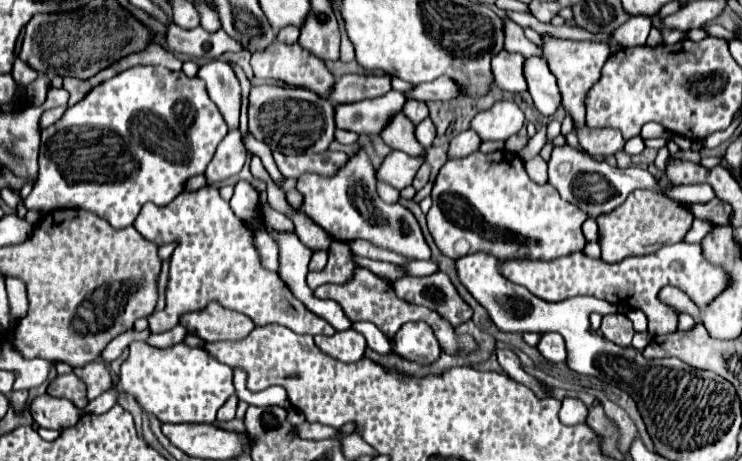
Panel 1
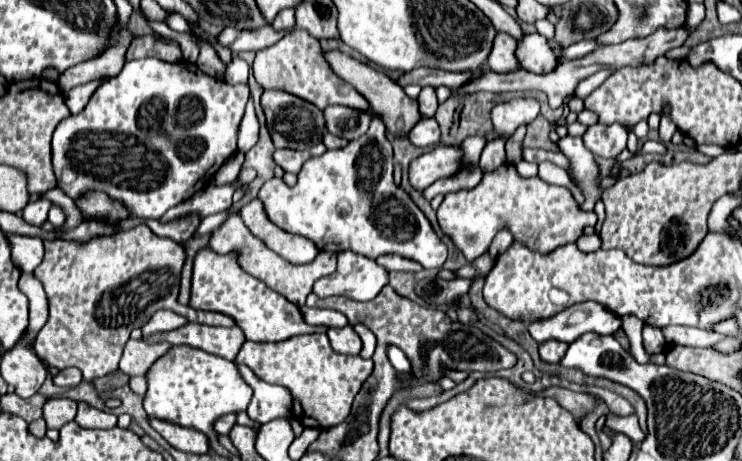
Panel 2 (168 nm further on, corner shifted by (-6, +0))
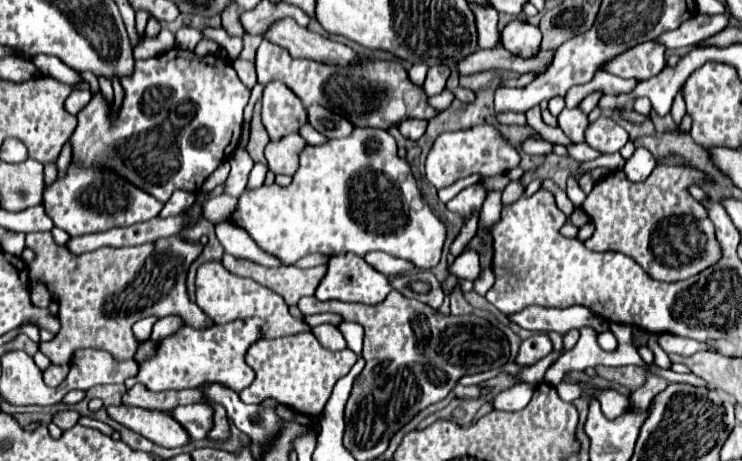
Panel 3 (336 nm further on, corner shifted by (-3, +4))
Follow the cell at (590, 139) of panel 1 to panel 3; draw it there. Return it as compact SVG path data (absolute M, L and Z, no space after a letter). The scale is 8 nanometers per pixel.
M599 116L595 122L589 124L587 132L585 132L585 142L599 150L601 154L611 154L611 152L619 152L625 142L629 140L625 128L621 128L617 122L613 122L607 116Z

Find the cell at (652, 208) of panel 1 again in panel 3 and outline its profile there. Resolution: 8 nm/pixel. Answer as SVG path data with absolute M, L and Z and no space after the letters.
M657 164L655 170L643 182L631 182L623 170L609 172L603 180L595 182L591 194L587 196L587 200L581 206L589 214L591 222L595 224L593 236L583 242L585 248L595 250L595 252L605 252L605 250L623 252L623 254L631 256L649 276L653 276L657 280L665 280L665 282L685 280L705 268L709 268L709 264L715 264L721 250L717 248L717 240L715 240L715 232L713 232L713 224L709 220L707 208L689 194L689 186L711 184L711 182L713 180L705 172L701 172L693 166Z

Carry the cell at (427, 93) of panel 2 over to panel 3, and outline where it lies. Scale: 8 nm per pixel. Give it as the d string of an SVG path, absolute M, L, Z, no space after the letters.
M439 64L439 66L429 68L427 78L425 78L425 84L423 84L423 92L425 92L427 96L441 94L443 88L445 88L447 76L449 76L449 66L445 66L445 64Z

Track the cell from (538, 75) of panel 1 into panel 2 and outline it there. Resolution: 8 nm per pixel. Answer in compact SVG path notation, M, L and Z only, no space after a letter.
M526 34L524 40L518 40L516 58L524 70L534 74L548 74L556 68L556 54L540 34Z

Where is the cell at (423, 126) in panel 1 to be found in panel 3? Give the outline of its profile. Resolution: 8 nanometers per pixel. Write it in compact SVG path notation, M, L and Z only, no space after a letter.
M405 120L401 126L399 126L401 134L409 140L419 140L425 130L427 130L427 120Z

